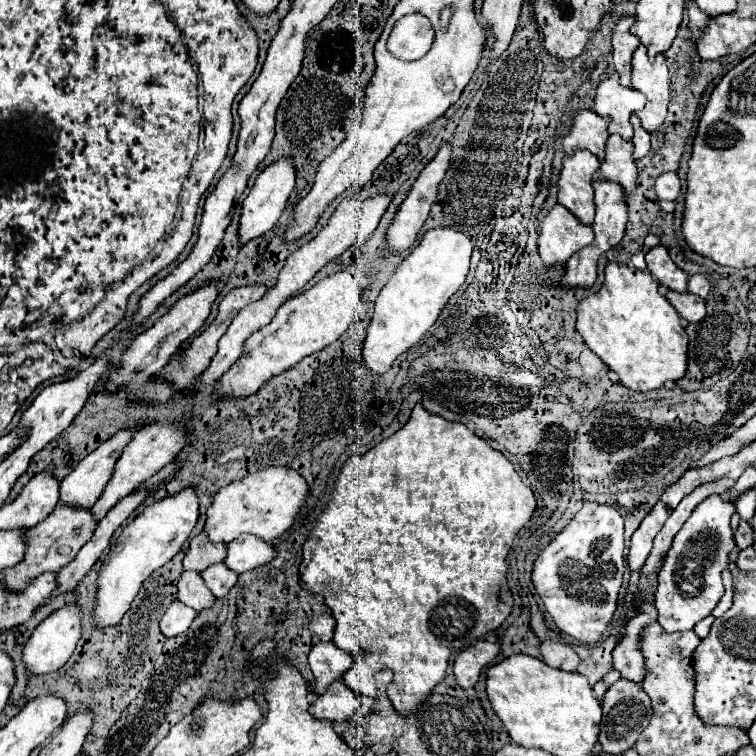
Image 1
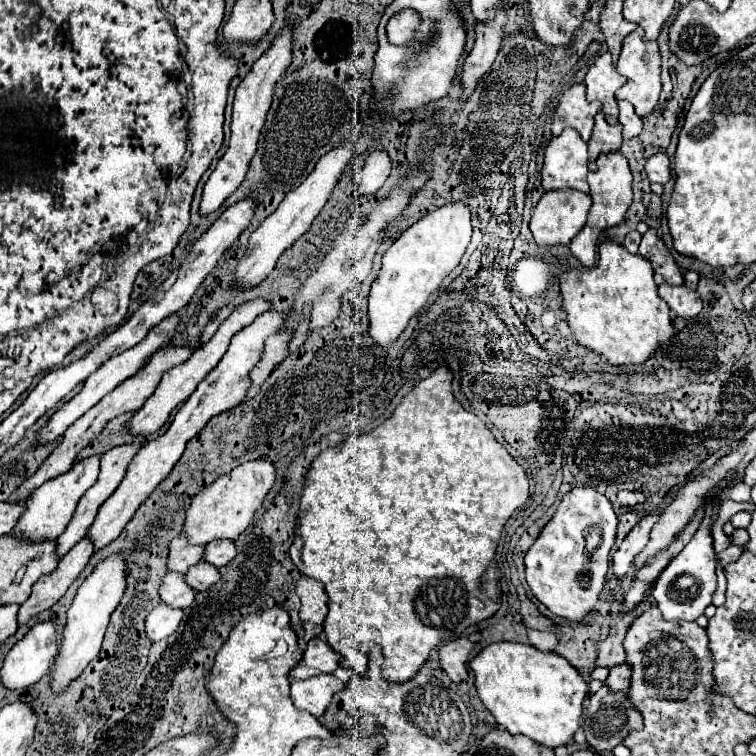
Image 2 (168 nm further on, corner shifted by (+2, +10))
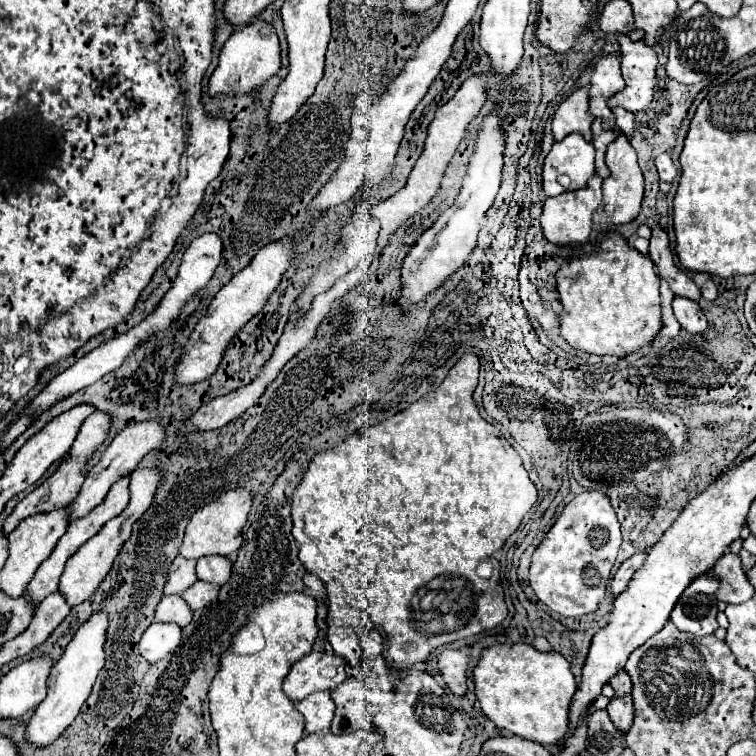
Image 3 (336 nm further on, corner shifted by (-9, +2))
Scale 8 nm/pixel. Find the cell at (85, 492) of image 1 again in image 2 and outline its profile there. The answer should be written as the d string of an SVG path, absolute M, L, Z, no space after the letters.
M100 454L98 456L90 456L86 460L78 460L76 466L72 466L72 470L68 470L68 474L60 474L60 478L52 478L52 482L46 482L44 486L36 488L36 492L28 498L26 502L26 510L20 516L14 532L24 532L26 538L32 540L48 540L48 538L58 538L60 532L66 530L68 522L72 520L72 514L80 502L80 498L84 496L84 492L96 482L100 472Z

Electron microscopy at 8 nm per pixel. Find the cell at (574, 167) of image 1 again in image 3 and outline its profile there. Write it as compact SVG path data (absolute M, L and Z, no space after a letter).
M569 134L561 142L555 142L543 162L543 192L545 196L557 196L569 190L587 186L587 180L595 174L593 144L585 142L581 134Z

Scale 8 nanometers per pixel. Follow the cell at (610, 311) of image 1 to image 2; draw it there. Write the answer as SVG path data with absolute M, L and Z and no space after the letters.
M602 242L598 250L598 264L586 270L570 270L560 276L560 292L566 308L566 320L574 330L576 342L606 356L612 366L622 364L642 364L650 360L658 348L664 348L674 334L674 324L670 318L668 304L658 296L658 286L654 282L652 264L638 254L630 254L624 246L616 242Z

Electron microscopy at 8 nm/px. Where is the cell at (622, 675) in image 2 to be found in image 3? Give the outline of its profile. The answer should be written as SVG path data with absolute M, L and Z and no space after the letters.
M631 696L613 698L611 704L607 706L607 714L609 714L611 722L615 724L615 728L625 734L633 722L633 700L631 700Z

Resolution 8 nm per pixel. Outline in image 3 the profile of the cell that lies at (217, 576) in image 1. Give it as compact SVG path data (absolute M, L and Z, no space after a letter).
M195 582L191 588L187 588L181 598L187 602L187 606L195 612L203 606L207 606L209 602L213 602L217 598L217 592L219 592L219 586L213 586L213 584L207 584L207 582Z

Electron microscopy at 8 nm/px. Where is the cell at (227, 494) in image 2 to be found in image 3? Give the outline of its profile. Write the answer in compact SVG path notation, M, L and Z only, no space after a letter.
M245 490L225 492L215 502L205 504L191 516L191 520L185 528L183 544L179 546L179 554L189 560L199 560L203 556L229 556L231 552L239 550L239 546L243 542L241 530L247 522L249 508L251 508L251 494Z

